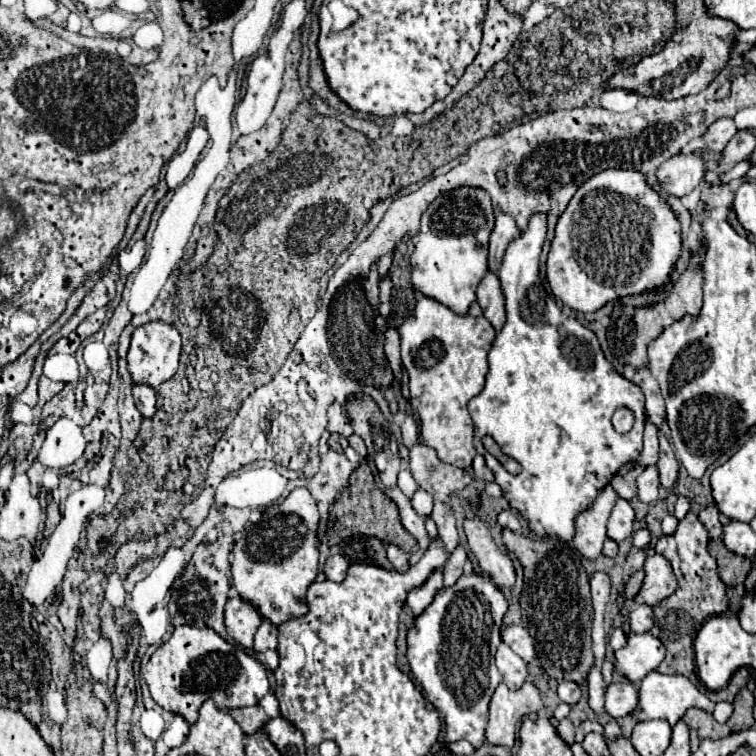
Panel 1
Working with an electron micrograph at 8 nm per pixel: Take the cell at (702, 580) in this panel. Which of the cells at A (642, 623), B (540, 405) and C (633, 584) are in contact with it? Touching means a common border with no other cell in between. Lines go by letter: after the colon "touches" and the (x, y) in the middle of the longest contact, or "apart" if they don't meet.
A: touches (654, 619)
B: apart
C: apart

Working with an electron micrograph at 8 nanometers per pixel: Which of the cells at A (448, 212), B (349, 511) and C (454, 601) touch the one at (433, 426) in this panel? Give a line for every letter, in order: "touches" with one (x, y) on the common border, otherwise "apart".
A: touches (443, 304)
B: apart
C: apart

